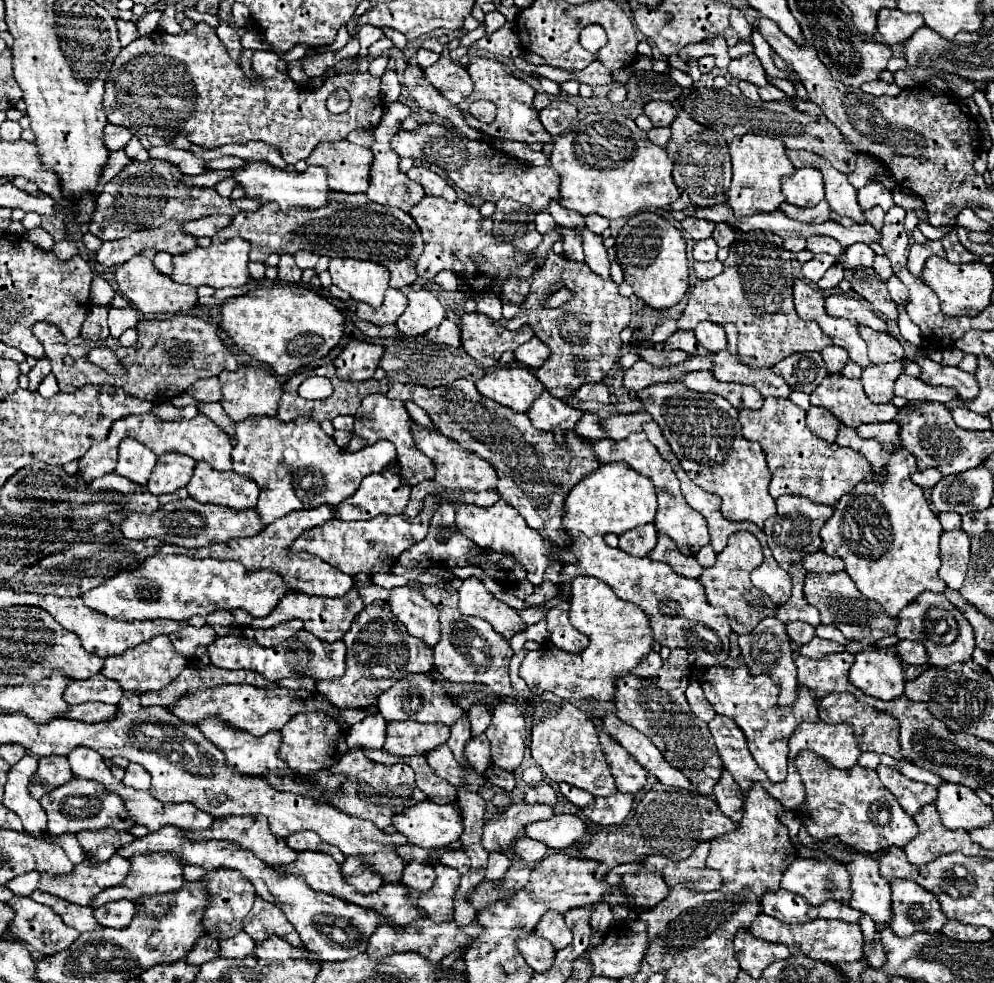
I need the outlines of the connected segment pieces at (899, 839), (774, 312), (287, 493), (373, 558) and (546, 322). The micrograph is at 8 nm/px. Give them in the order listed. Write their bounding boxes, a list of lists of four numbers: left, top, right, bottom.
[[795,750,917,852],[677,230,833,368],[233,416,395,524],[293,495,439,576],[506,252,631,400]]

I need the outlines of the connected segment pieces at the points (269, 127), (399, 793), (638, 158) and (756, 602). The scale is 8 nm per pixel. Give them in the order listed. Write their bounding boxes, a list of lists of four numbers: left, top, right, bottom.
[[103,22,383,164],[329,750,427,830],[551,112,679,220],[699,532,777,634]]

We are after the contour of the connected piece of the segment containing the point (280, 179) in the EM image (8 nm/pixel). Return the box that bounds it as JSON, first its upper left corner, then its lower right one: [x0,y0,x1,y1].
[233,164,327,210]

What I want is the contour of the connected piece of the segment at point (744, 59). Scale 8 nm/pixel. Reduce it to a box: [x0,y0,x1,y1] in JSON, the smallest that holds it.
[727,54,767,86]

